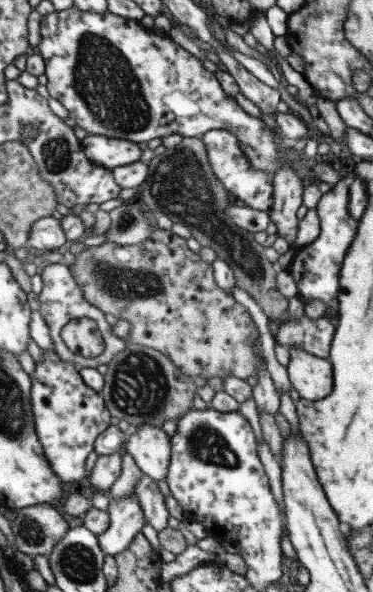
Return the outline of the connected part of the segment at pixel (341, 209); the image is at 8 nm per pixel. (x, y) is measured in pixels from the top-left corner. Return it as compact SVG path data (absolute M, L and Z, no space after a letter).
M343 180L332 185L319 197L315 210L319 219L319 234L305 246L297 249L285 270L292 276L298 297L305 305L313 298L324 302L337 315L338 276L345 249L356 233L357 220L347 215L348 192Z

